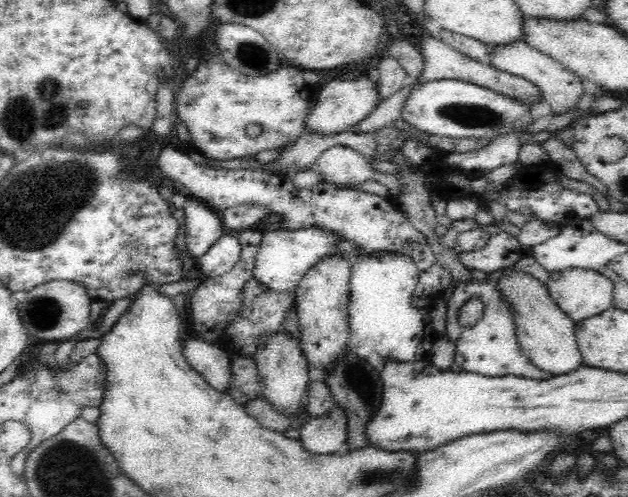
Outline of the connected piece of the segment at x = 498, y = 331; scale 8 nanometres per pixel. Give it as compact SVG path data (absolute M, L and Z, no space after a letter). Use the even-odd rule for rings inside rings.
M497 272L486 273L484 281L474 278L470 280L458 280L452 278L453 292L447 304L446 335L455 345L455 362L465 372L477 373L490 377L501 376L522 376L534 380L546 380L550 374L539 370L521 354L516 333L513 308L510 308L508 301L502 296L499 289L500 276ZM479 296L484 305L482 318L474 325L474 328L461 328L458 325L458 312L460 306L470 298Z

